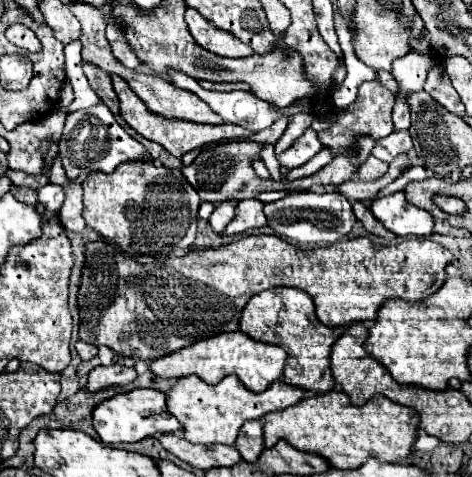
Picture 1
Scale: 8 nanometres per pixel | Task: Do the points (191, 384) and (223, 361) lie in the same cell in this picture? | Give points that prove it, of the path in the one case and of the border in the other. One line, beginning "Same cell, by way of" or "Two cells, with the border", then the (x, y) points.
Two cells, with the border (176, 380), (186, 375), (196, 374), (206, 383), (216, 384), (224, 379), (224, 377), (228, 377), (228, 375), (236, 375), (242, 382)

